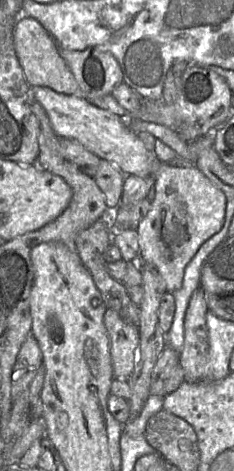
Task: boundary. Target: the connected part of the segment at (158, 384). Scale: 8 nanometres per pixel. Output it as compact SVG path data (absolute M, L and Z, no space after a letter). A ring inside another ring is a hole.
M167 346L160 354L151 374L150 395L166 396L184 382L179 352Z

